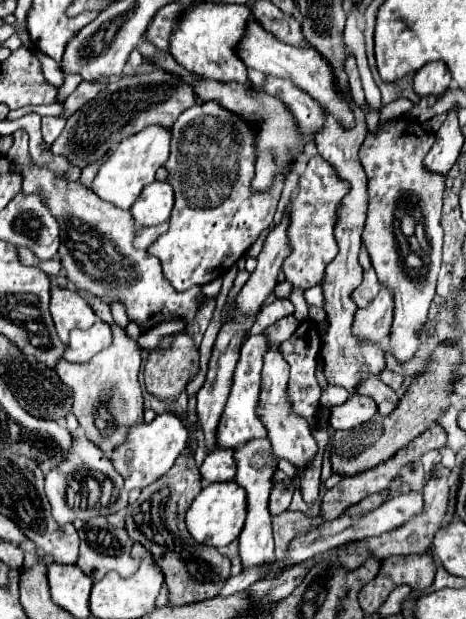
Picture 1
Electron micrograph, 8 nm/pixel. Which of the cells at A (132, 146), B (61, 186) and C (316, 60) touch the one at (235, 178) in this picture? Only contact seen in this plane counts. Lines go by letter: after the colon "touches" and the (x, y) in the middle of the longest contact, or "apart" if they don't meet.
A: touches (169, 147)
B: touches (166, 277)
C: apart

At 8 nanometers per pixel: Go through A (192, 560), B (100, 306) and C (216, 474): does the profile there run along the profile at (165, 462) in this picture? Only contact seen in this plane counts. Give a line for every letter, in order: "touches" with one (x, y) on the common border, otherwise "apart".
A: touches (169, 468)
B: touches (125, 436)
C: apart

